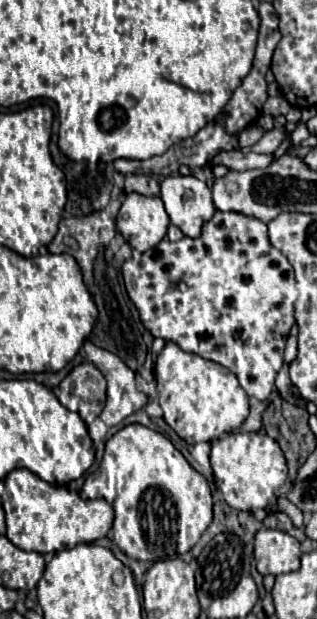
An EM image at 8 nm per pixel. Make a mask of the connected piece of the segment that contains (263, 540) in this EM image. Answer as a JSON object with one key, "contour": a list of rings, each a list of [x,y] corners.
{"contour":[[[262,528],[254,536],[254,556],[258,562],[258,572],[282,574],[300,568],[300,542],[286,532]]]}

